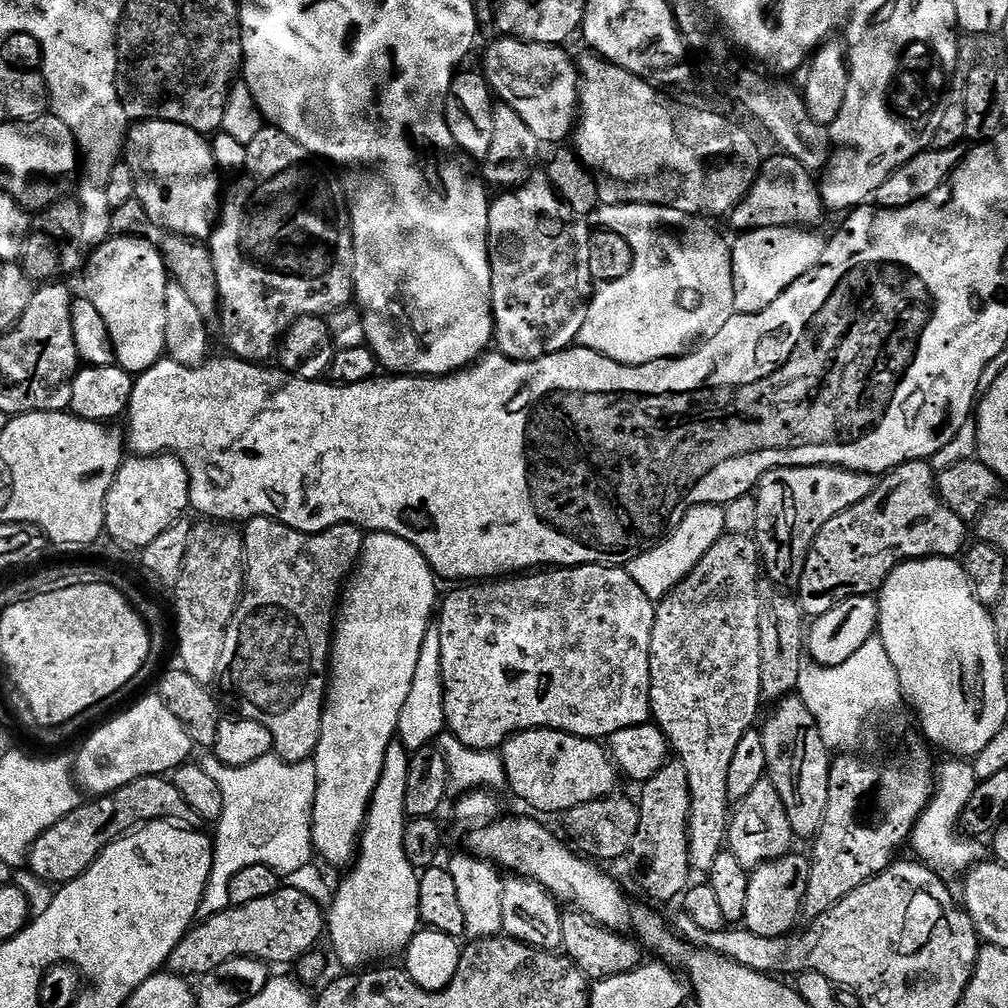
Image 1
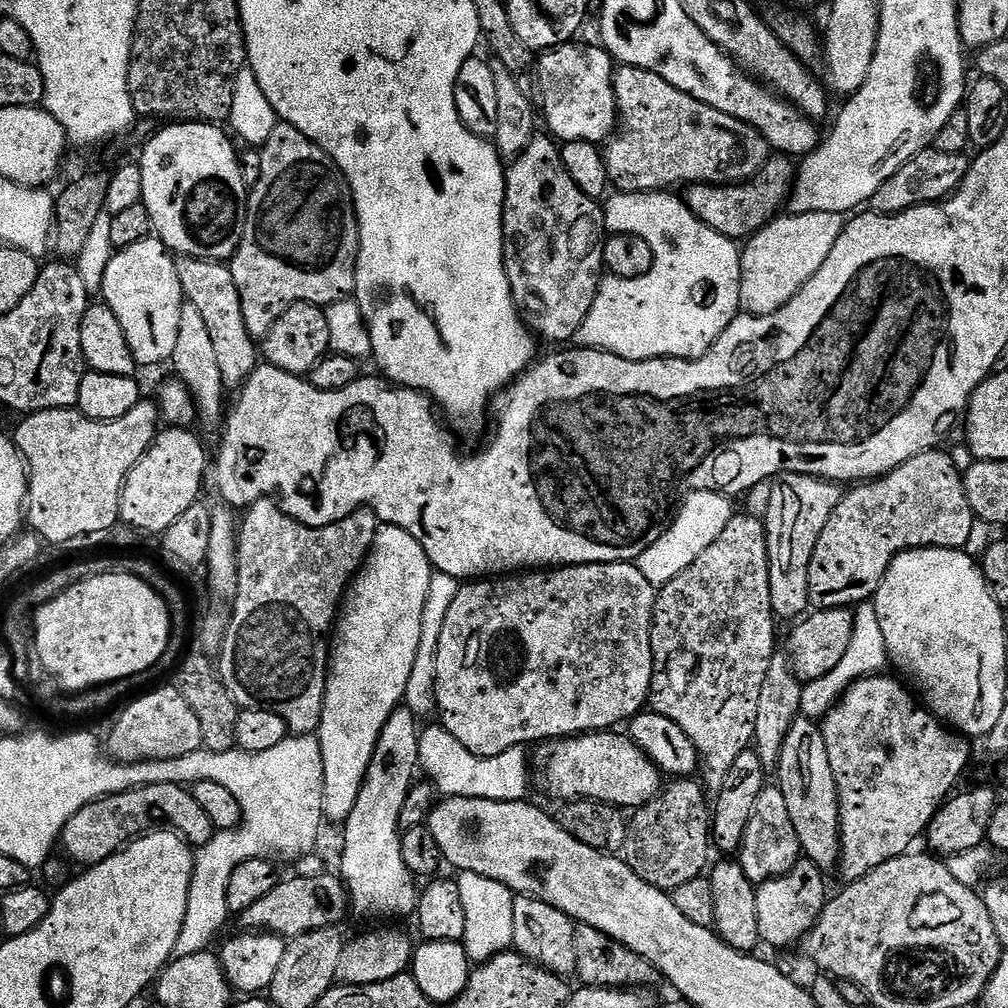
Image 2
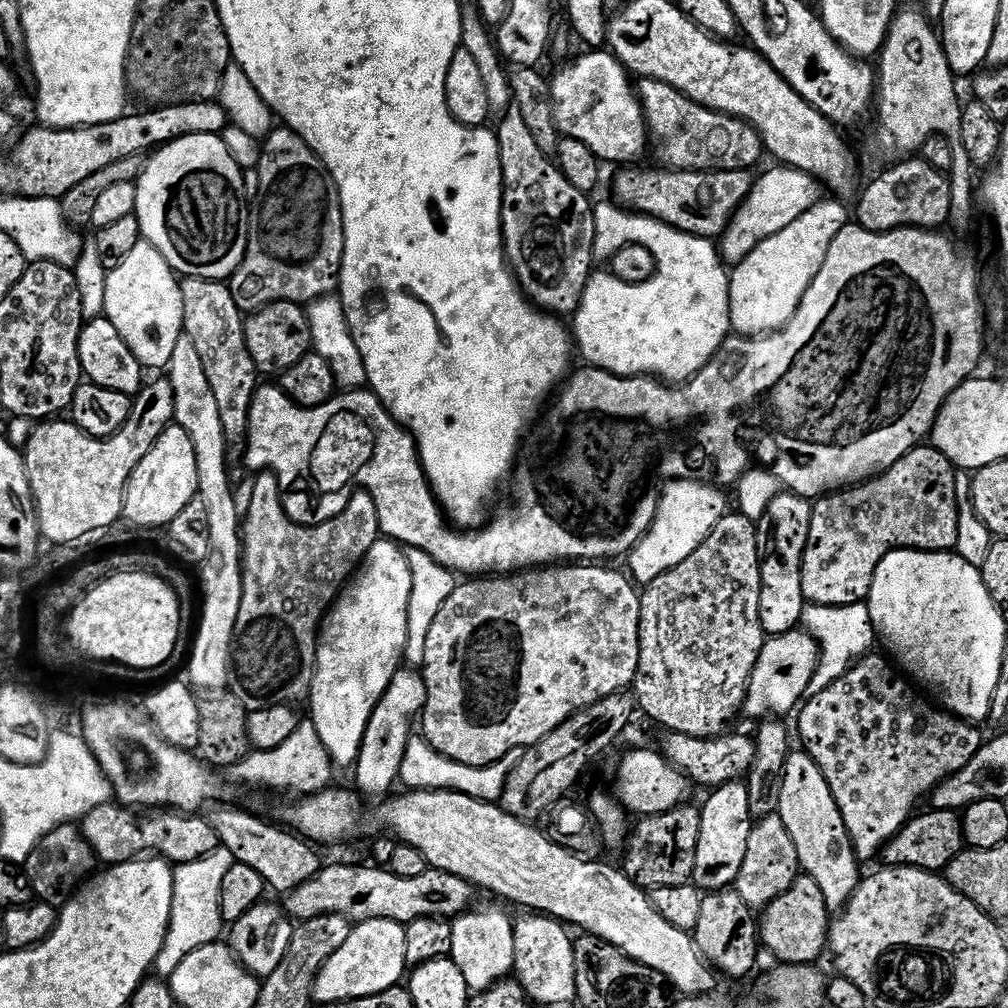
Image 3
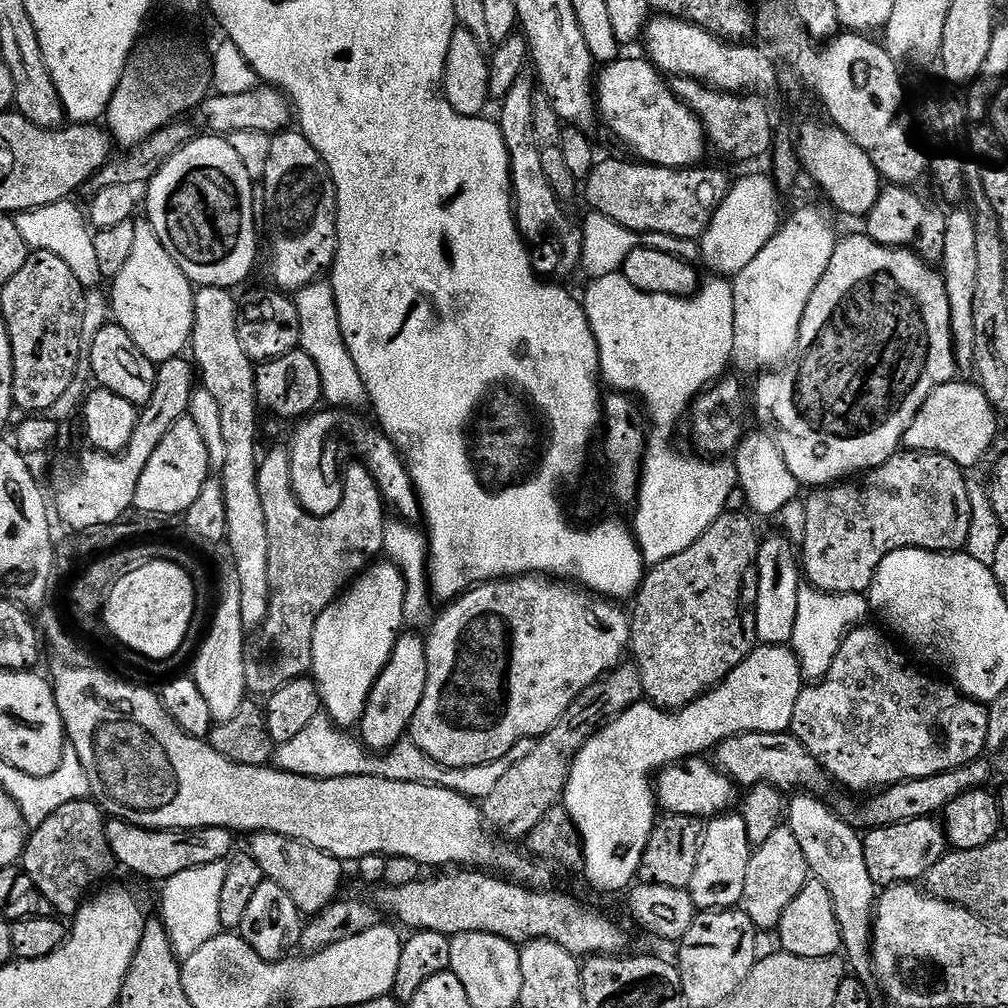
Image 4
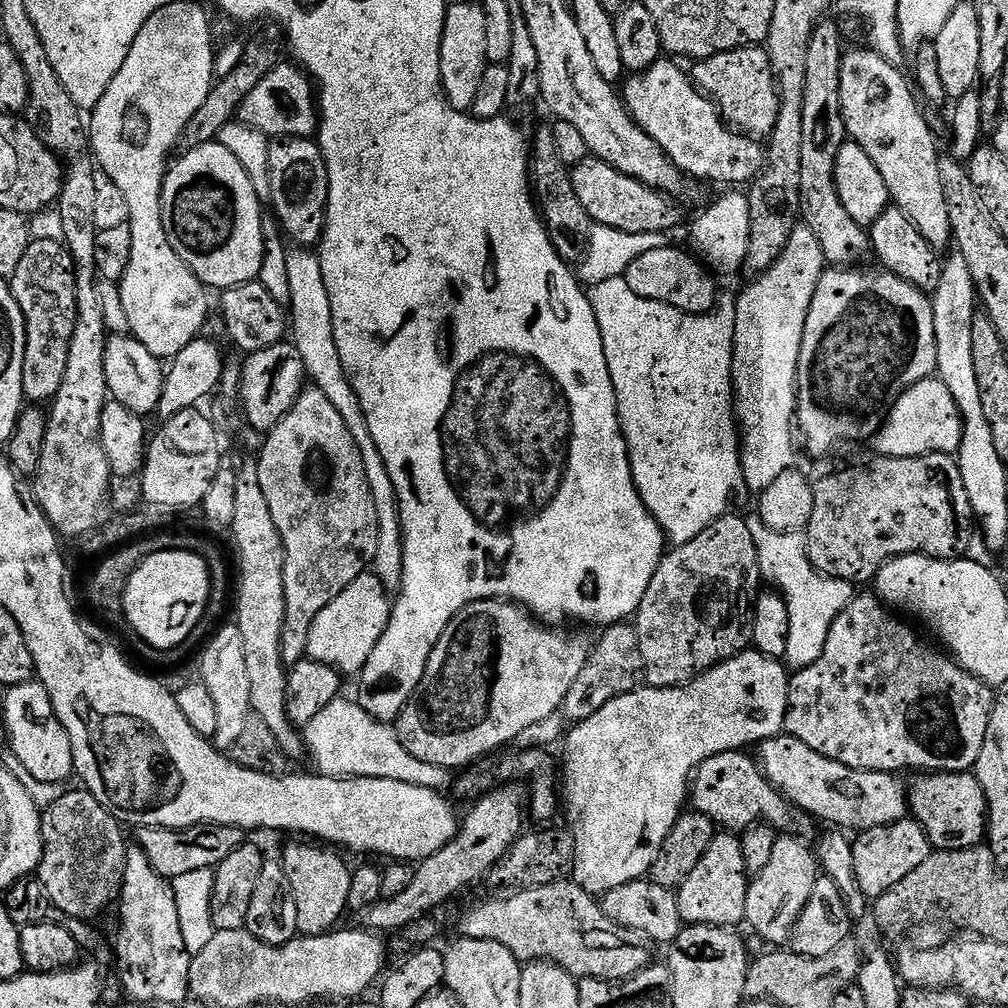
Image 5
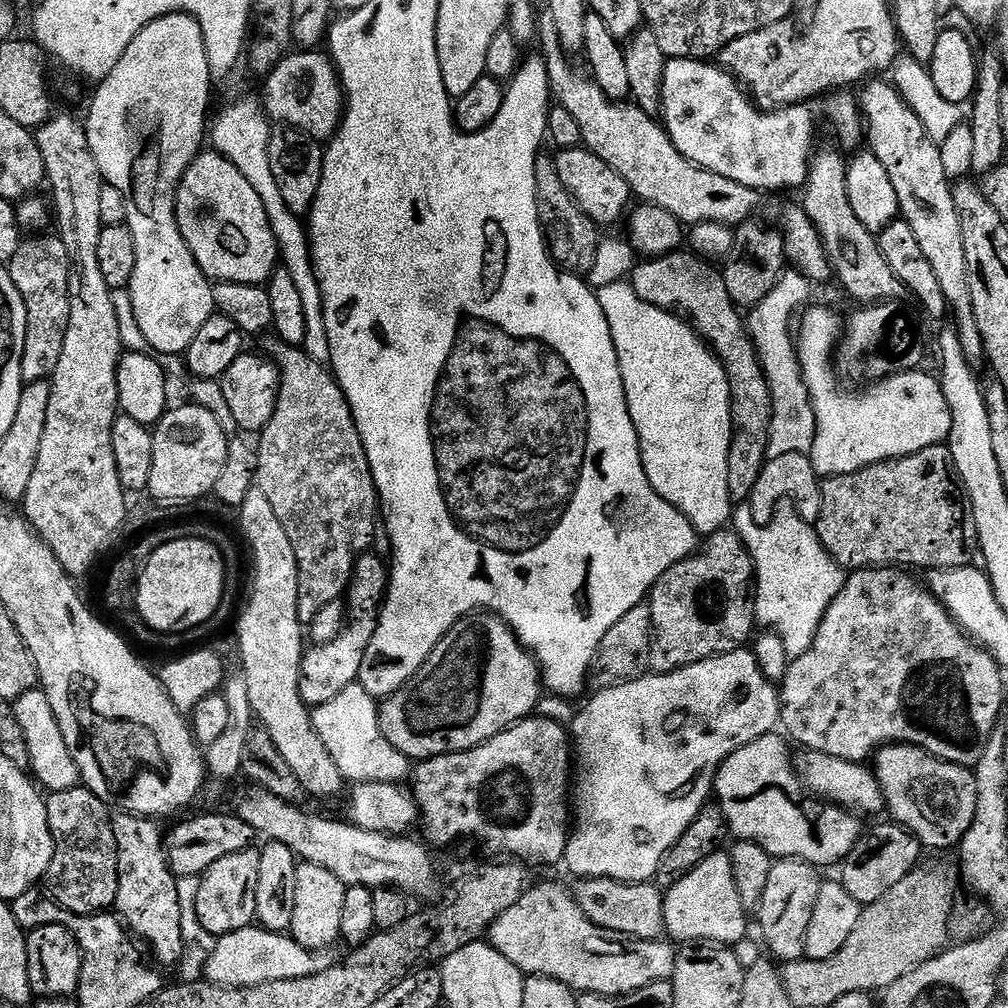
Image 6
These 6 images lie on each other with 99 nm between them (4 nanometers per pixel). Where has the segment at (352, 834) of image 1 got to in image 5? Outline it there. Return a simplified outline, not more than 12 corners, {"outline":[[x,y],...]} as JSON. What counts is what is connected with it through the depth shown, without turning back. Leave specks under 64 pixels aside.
{"outline":[[363,572],[314,618],[307,659],[358,674],[392,617]]}

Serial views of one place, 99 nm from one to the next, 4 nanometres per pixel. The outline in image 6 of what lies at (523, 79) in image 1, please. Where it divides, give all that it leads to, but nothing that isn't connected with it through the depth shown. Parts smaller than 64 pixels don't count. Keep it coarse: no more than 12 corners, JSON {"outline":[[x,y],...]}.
{"outline":[[669,60],[662,123],[691,164],[803,189],[807,103],[761,110],[729,72]]}

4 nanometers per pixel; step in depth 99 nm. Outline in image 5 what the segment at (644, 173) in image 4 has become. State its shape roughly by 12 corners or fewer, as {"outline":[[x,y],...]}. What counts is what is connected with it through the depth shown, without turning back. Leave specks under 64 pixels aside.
{"outline":[[589,154],[571,165],[593,225],[625,237],[671,233],[663,192]]}

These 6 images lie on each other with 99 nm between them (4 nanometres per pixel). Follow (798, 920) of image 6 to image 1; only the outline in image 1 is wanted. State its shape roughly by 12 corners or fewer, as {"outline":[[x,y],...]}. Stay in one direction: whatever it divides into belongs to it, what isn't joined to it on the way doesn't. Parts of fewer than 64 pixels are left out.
{"outline":[[772,780],[731,809],[726,848],[747,870],[789,855]]}

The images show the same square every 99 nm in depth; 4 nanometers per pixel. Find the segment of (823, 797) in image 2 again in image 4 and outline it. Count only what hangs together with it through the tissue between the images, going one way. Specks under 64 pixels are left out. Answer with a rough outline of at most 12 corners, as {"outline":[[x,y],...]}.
{"outline":[[816,794],[786,808],[838,918],[846,964],[873,979],[878,885],[861,833]]}

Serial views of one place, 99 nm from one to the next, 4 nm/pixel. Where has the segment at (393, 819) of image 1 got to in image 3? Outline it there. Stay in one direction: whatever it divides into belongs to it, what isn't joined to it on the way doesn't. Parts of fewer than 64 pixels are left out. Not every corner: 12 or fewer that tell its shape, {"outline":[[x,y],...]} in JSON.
{"outline":[[394,674],[362,738],[355,787],[384,798],[400,779],[426,682]]}

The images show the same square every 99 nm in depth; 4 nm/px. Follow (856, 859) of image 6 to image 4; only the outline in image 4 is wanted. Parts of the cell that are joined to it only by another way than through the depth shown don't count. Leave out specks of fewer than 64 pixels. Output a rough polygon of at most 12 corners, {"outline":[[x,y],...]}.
{"outline":[[936,818],[863,833],[878,886],[920,882],[946,851]]}

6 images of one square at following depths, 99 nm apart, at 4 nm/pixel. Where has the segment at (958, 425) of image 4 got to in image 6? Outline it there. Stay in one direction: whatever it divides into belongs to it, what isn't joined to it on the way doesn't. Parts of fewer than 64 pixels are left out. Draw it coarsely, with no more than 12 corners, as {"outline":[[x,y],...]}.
{"outline":[[798,320],[796,357],[816,419],[816,475],[944,444],[939,379],[913,370],[847,392],[842,320]]}

